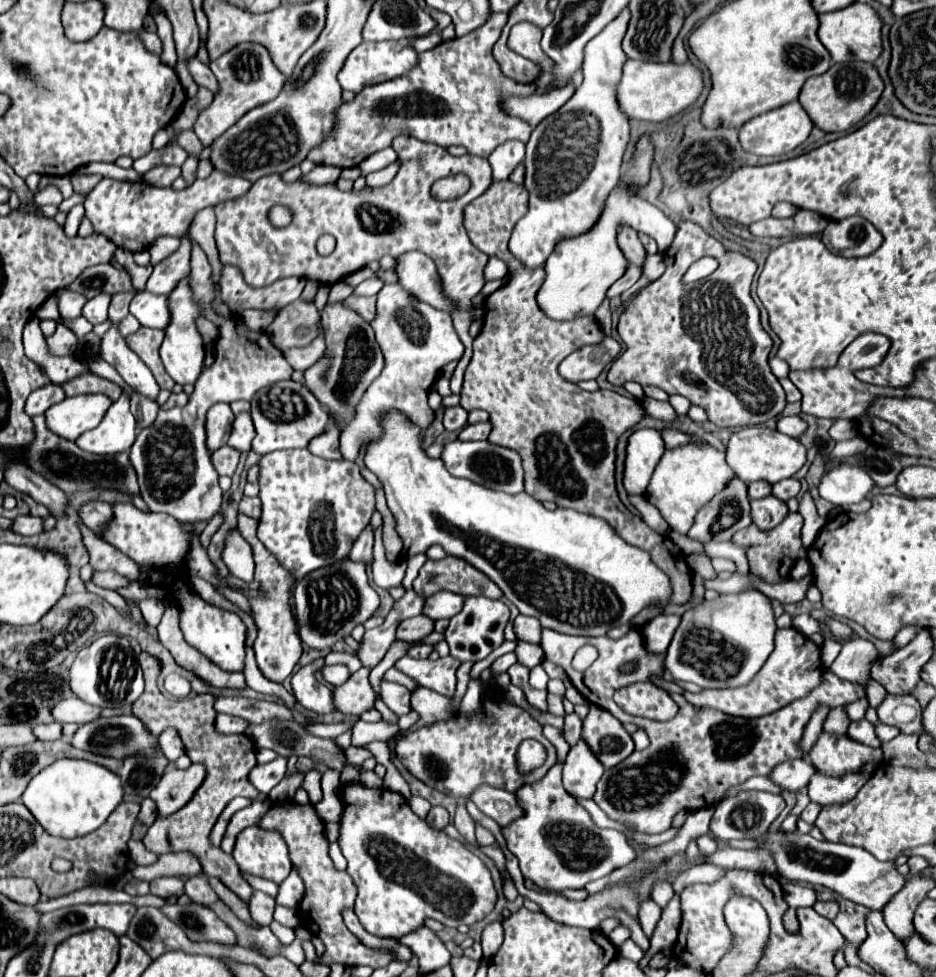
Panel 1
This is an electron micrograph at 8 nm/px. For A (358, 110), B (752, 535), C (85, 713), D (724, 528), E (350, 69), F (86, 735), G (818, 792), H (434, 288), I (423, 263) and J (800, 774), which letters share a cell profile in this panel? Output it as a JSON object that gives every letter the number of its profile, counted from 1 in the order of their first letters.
{"A":1,"B":2,"C":3,"D":4,"E":5,"F":6,"G":7,"H":8,"I":8,"J":9}

